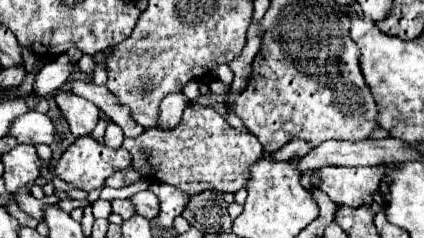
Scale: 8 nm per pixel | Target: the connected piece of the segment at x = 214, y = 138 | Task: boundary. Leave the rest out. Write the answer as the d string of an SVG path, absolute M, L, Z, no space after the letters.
M190 103L184 109L178 127L170 131L158 127L146 129L134 139L124 139L122 147L132 153L132 167L136 171L174 185L186 197L202 193L208 187L236 193L248 185L252 165L264 157L264 149L254 135L232 129L228 121L212 107L202 107L198 103Z

